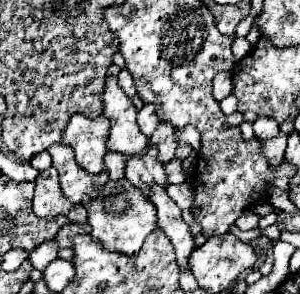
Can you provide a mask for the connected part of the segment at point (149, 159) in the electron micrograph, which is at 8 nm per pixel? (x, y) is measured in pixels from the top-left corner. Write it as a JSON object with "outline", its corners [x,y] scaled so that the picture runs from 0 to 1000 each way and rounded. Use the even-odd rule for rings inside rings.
{"outline":[[[490,497],[483,524],[470,531],[423,531],[423,565],[417,565],[417,605],[470,639],[470,653],[483,653],[483,626],[523,619],[537,633],[557,633],[557,599],[537,558],[523,558],[523,503],[517,497]]]}

